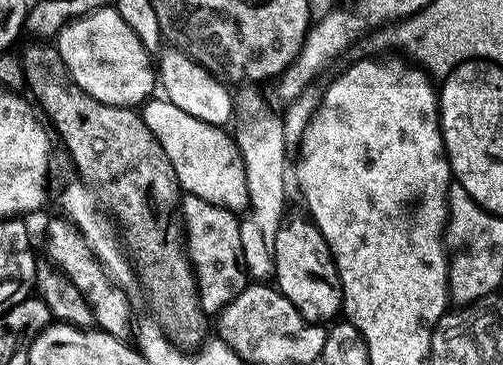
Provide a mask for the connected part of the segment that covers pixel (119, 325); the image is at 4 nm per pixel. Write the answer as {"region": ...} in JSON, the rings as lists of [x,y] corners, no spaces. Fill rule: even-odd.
{"region":[[[65,218],[54,219],[46,227],[46,251],[49,262],[66,275],[72,285],[83,288],[86,292],[86,303],[92,309],[94,322],[101,330],[107,331],[112,337],[125,340],[131,334],[130,305],[126,301],[127,295],[116,286],[101,263],[95,259],[93,252],[87,247],[82,236]]]}

